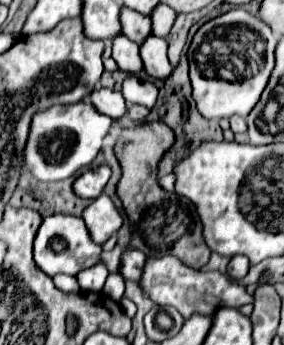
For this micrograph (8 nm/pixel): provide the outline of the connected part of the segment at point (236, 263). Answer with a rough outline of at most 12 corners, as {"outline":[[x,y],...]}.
{"outline":[[230,258],[228,274],[234,280],[248,274],[248,258]]}

